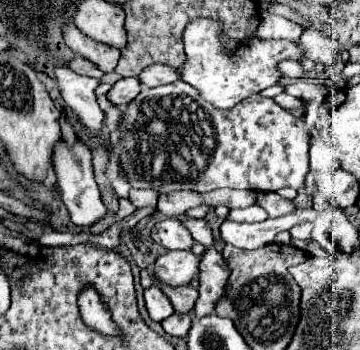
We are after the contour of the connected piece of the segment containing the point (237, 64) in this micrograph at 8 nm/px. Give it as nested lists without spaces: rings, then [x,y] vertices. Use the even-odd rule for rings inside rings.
[[[196,18],[186,26],[184,44],[186,44],[186,64],[180,70],[180,78],[194,86],[200,96],[220,110],[230,110],[244,98],[262,92],[268,86],[274,86],[282,76],[278,70],[278,62],[286,58],[300,60],[300,48],[290,40],[246,40],[248,44],[240,44],[234,56],[222,54],[220,26],[214,20]]]

